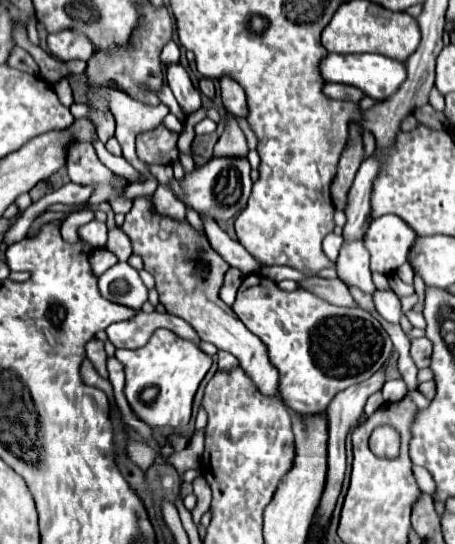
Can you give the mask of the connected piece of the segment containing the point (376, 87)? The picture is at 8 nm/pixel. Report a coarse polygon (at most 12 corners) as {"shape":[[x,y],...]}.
{"shape":[[329,53],[325,81],[383,101],[407,79],[397,59]]}

